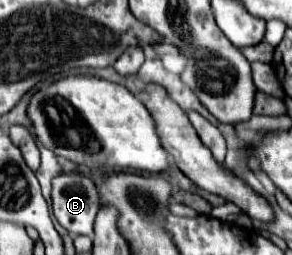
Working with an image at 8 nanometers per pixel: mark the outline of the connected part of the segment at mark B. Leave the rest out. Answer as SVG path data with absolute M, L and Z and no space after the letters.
M62 173L52 181L52 211L72 235L94 237L94 217L100 209L96 183L84 173Z

